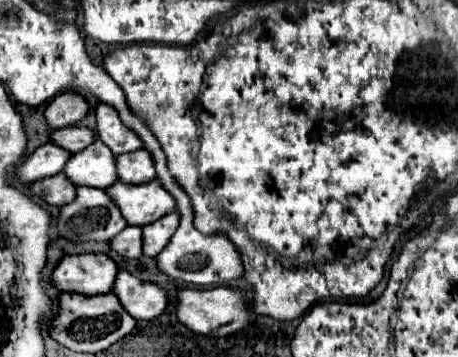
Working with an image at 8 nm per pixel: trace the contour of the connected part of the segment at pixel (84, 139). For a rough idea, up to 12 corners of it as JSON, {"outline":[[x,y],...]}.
{"outline":[[67,126],[51,134],[51,142],[73,154],[95,140],[85,126]]}

